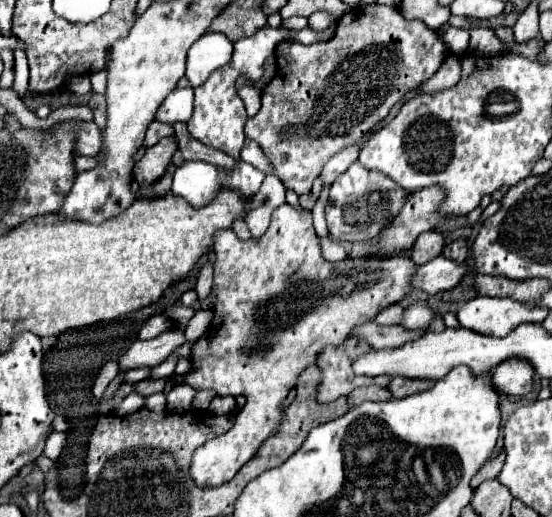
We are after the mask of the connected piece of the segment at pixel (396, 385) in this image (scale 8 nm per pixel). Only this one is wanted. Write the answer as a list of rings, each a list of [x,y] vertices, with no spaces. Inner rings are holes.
[[[394,376],[394,380],[390,382],[390,392],[394,394],[394,398],[404,398],[422,390],[430,390],[436,382],[434,380],[414,380],[414,378],[402,378],[402,376]]]

